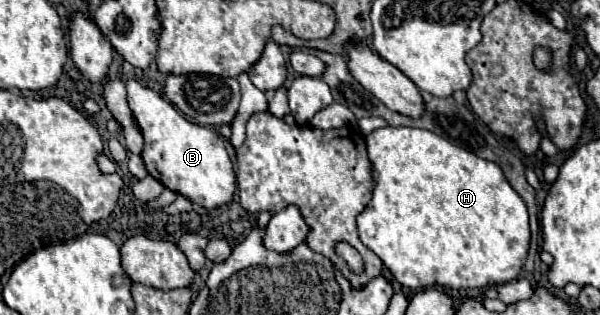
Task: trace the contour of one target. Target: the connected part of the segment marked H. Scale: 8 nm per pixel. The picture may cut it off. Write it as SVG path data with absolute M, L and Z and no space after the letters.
M415 127L375 129L365 141L373 163L375 191L371 203L357 217L359 235L363 245L383 261L403 287L483 289L517 279L529 253L529 215L523 199L513 191L499 165Z

